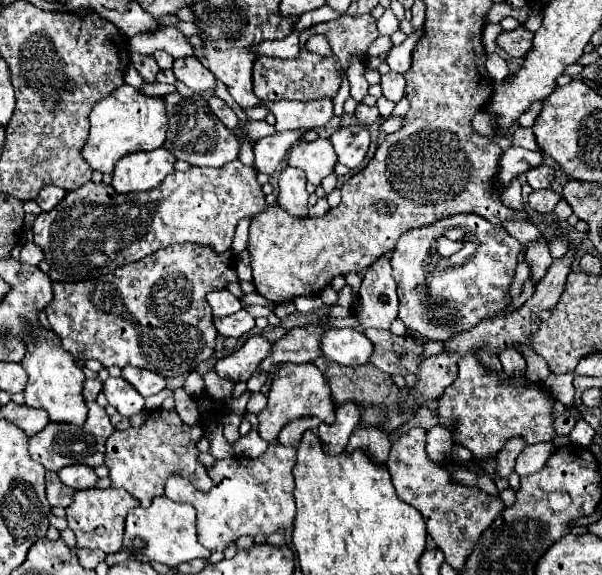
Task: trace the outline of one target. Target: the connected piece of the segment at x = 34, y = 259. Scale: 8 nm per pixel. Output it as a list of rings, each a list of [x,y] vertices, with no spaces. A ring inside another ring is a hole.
[[[24,243],[22,251],[20,251],[20,263],[28,263],[28,265],[38,265],[44,259],[44,253],[40,251],[40,247],[36,247],[34,243]]]

